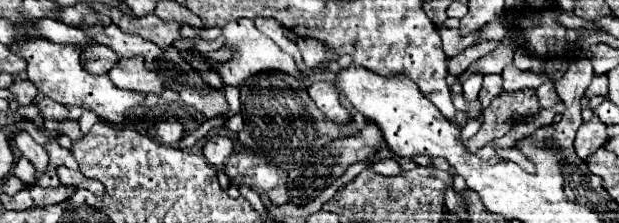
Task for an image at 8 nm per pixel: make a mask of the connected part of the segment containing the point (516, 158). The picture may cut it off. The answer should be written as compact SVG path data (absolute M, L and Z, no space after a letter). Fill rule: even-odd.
M513 147L513 149L497 149L497 155L499 155L501 159L507 159L507 161L517 163L517 165L523 167L527 173L535 173L535 165L533 165L521 151L517 151L517 147Z

